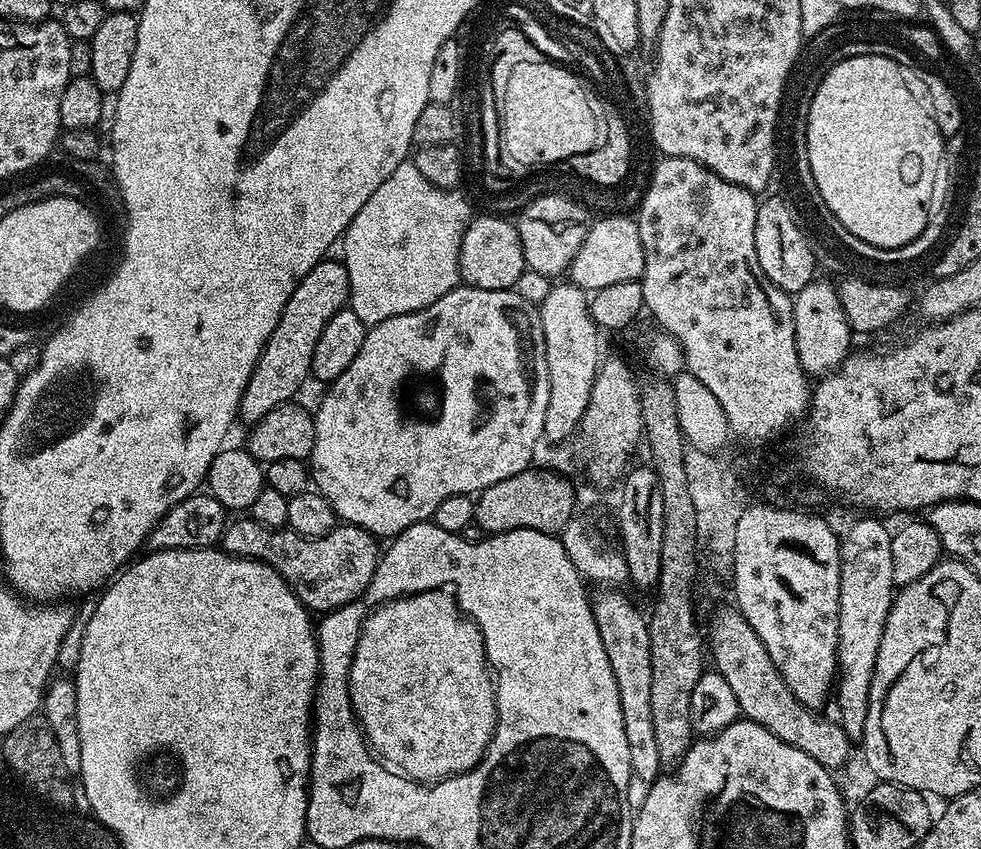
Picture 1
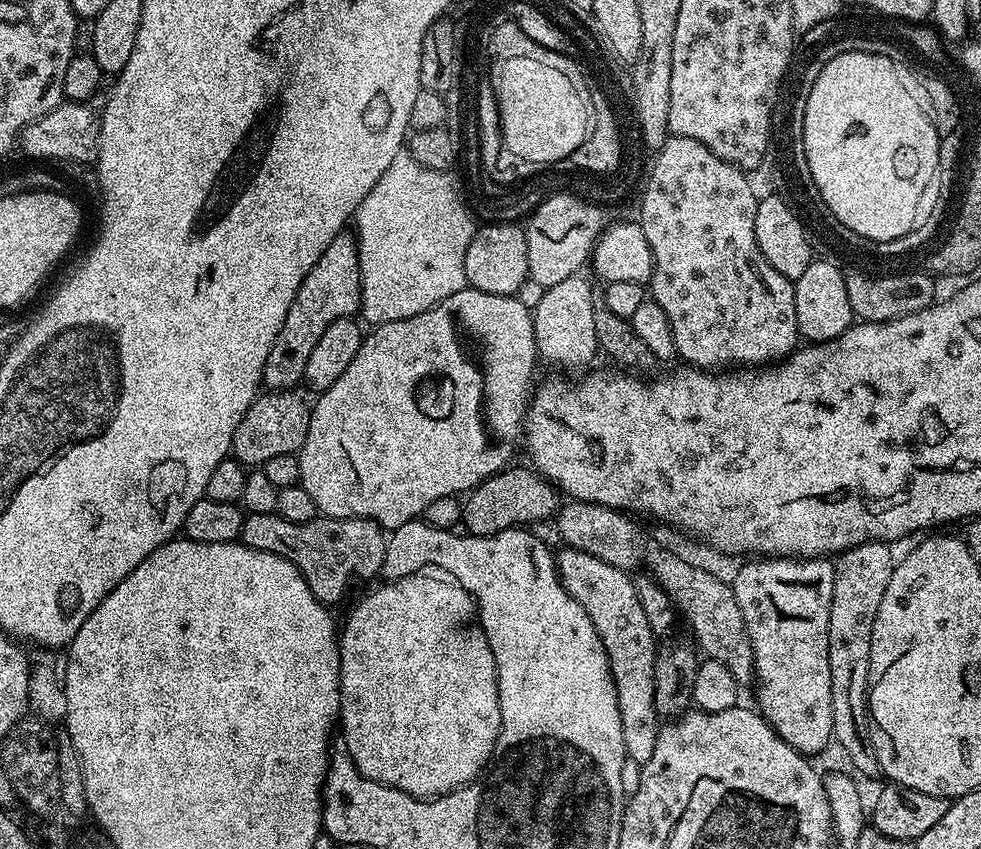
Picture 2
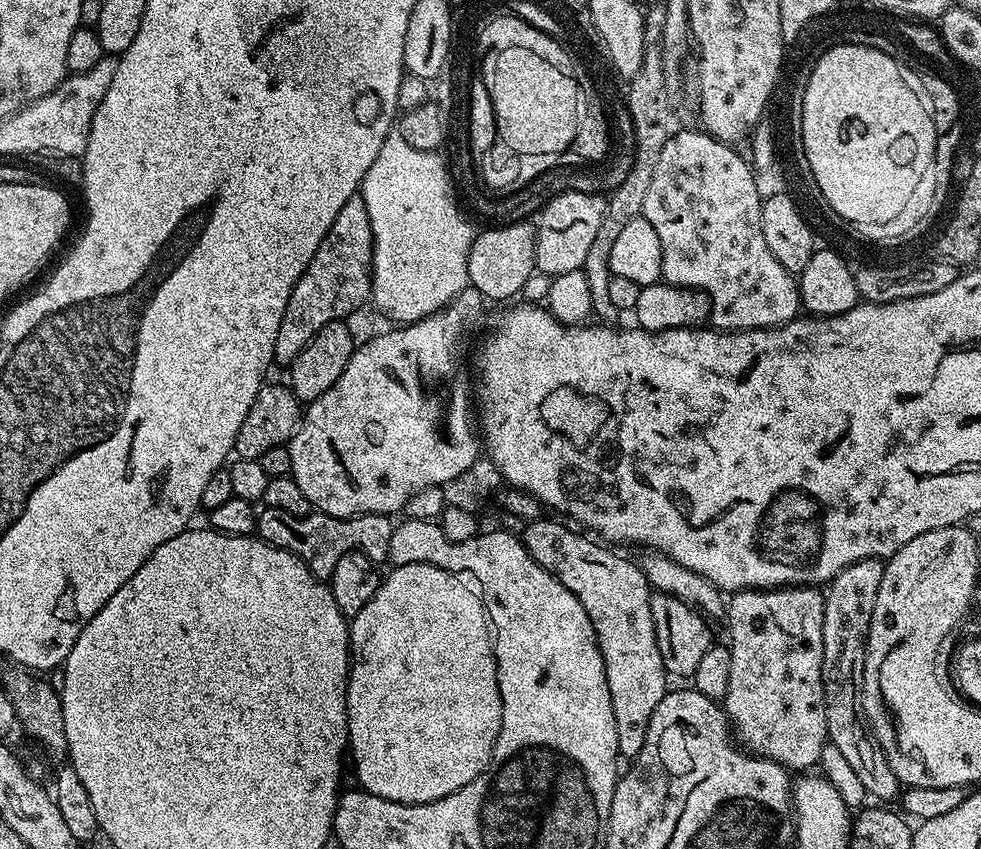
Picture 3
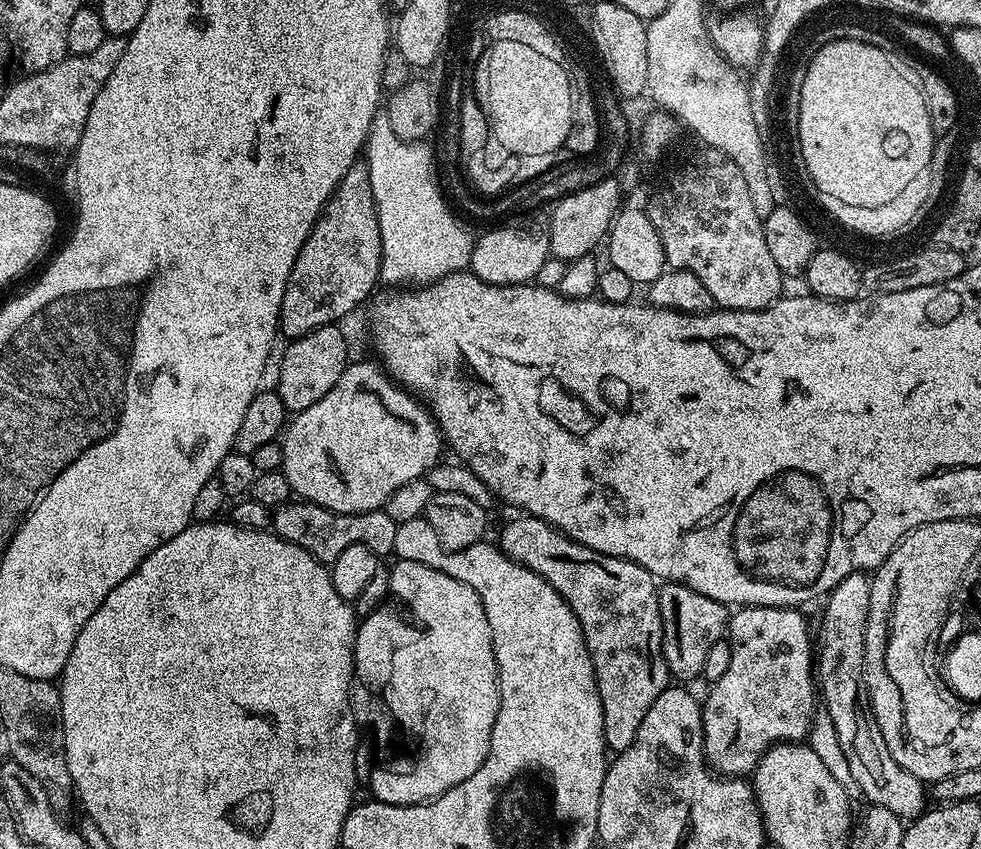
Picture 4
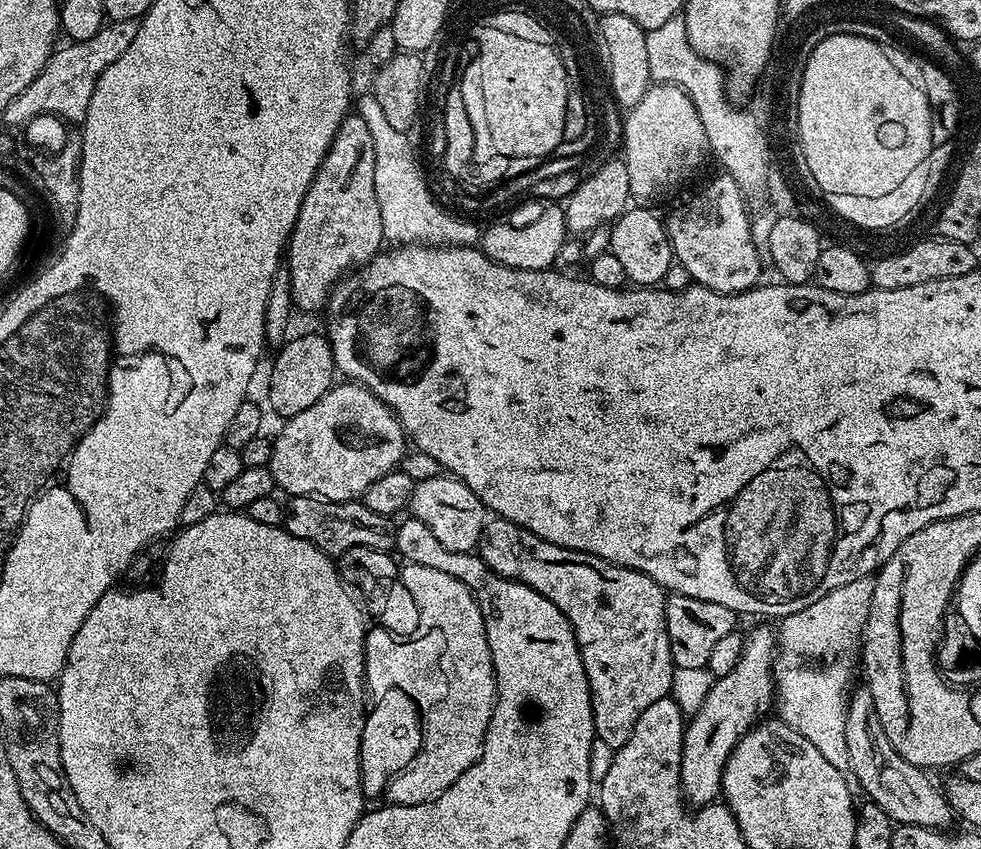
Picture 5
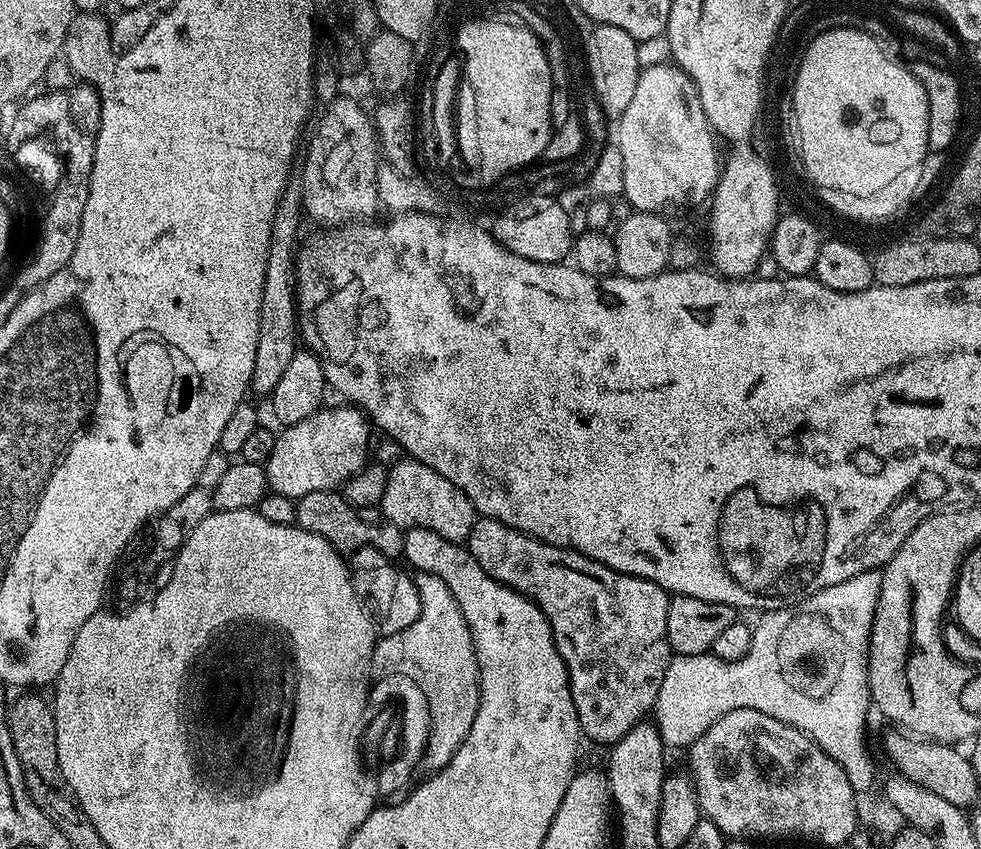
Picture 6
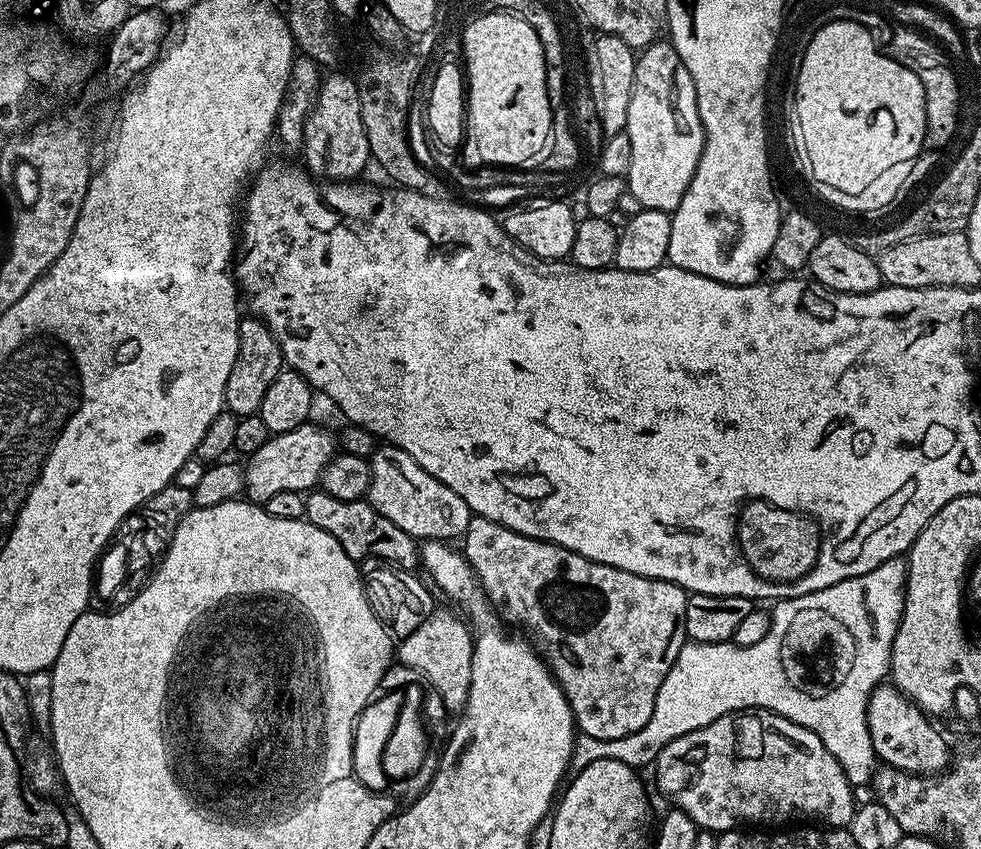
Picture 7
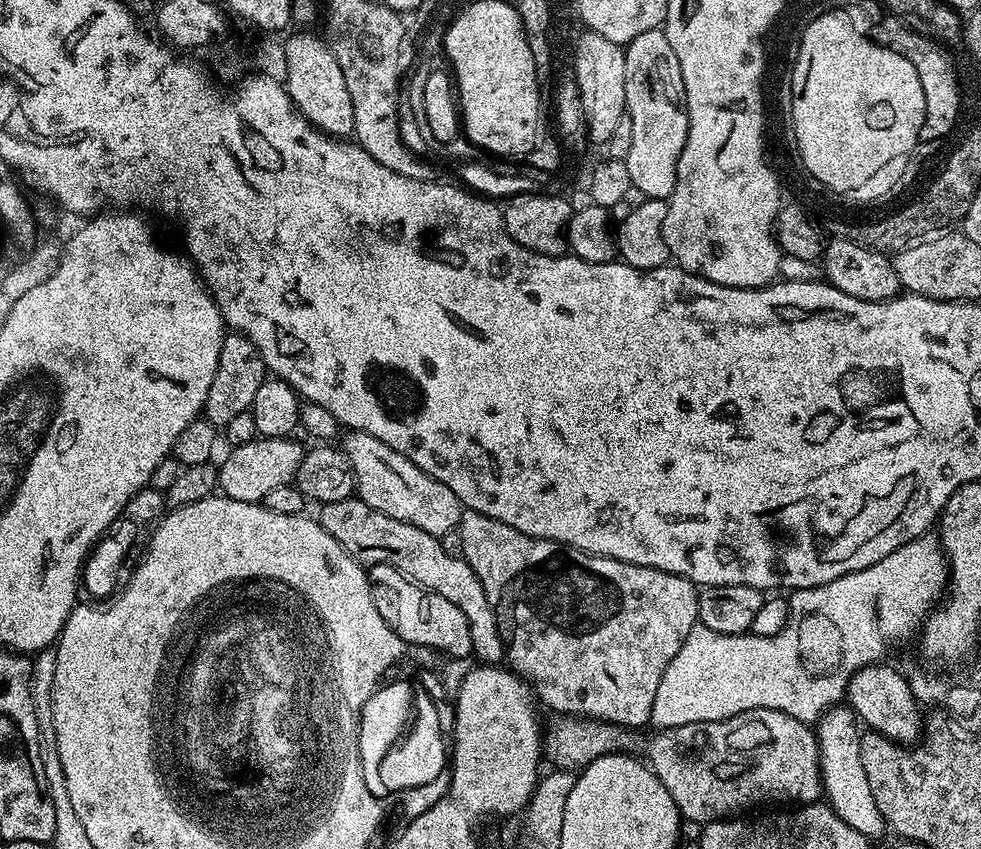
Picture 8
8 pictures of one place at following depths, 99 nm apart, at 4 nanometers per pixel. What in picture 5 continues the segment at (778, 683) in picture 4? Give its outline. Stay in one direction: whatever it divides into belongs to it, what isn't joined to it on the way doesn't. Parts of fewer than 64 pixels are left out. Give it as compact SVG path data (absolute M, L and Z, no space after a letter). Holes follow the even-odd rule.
M756 628L752 633L744 636L744 649L738 658L738 666L730 670L730 674L719 677L713 683L702 706L691 715L684 730L682 742L682 762L680 763L680 790L684 799L693 809L711 804L721 795L720 779L724 773L726 762L730 754L736 749L736 743L761 719L760 712L764 712L774 700L774 661L777 659L775 631L768 628Z

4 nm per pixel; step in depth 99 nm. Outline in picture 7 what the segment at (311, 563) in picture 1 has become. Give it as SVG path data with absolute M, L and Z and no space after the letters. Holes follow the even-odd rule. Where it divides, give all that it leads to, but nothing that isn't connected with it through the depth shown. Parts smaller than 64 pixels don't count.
M312 490L304 496L304 514L308 523L318 526L318 530L326 530L326 534L330 534L330 538L334 538L334 542L338 542L338 546L342 546L354 561L373 559L400 570L417 567L417 541L372 508L367 499L339 500L325 492Z

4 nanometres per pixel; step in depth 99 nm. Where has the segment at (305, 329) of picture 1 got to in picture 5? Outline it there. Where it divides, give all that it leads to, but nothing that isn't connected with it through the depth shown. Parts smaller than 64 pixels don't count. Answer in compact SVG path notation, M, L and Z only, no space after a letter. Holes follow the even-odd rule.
M349 114L342 126L338 126L338 134L306 192L288 242L286 271L292 280L293 305L299 311L300 308L304 312L316 312L319 308L321 311L327 305L332 289L360 265L373 260L385 244L382 210L378 210L378 198L374 194L374 138L361 116Z

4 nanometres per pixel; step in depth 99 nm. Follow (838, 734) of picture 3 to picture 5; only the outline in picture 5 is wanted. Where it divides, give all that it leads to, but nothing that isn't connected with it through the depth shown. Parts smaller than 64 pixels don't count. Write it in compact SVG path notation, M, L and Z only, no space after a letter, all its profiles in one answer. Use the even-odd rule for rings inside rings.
M867 686L853 687L848 697L848 707L844 709L844 733L846 734L846 751L850 754L850 773L860 784L861 793L871 803L882 806L886 814L897 825L909 824L910 826L922 826L923 828L935 828L944 830L948 823L954 820L954 813L948 804L948 797L939 787L932 785L932 780L927 771L902 758L894 746L890 746L890 738L882 730L882 722L878 722L878 714L874 710L874 698Z

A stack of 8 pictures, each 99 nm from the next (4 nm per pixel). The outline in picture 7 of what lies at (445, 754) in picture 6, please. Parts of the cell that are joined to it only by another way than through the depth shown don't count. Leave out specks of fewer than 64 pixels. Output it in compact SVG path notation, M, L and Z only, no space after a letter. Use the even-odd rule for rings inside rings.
M433 610L413 633L403 637L398 644L399 663L413 668L417 677L428 679L427 687L438 690L448 714L463 712L470 694L474 636L469 625L465 621L464 624L452 612Z

